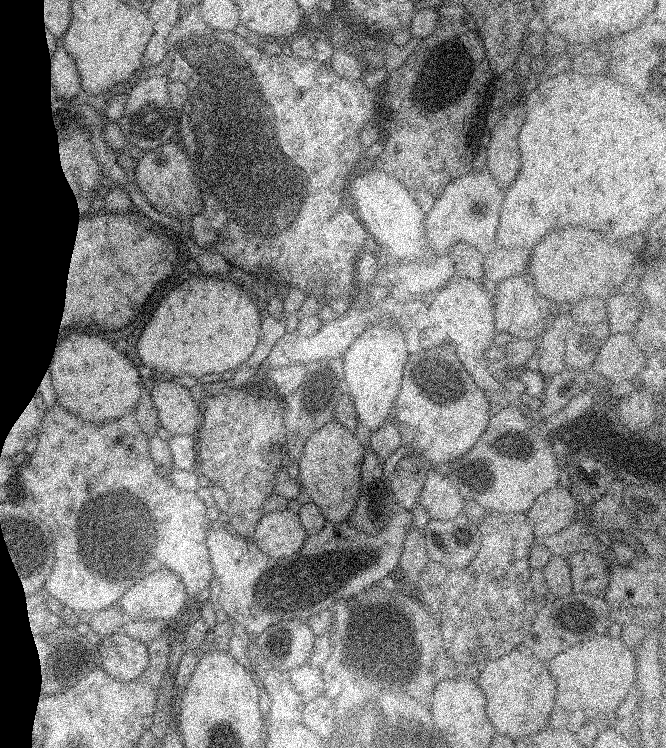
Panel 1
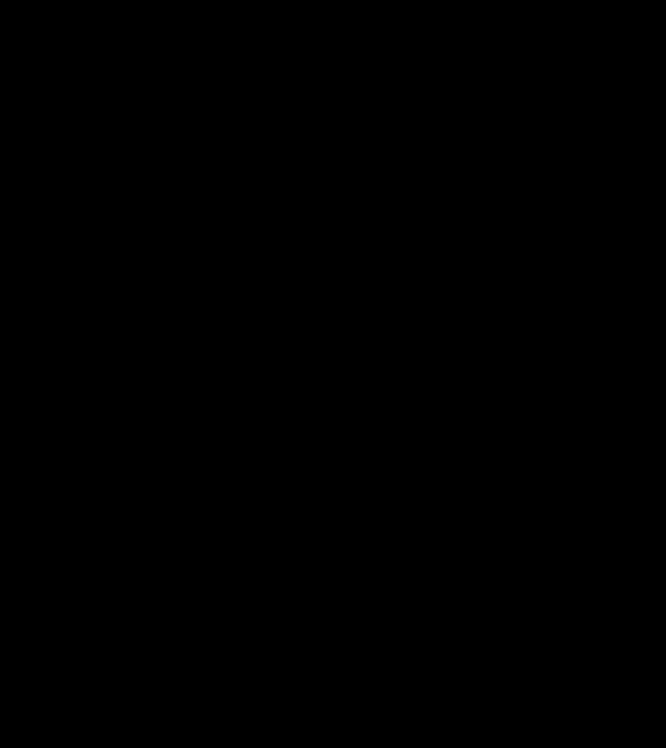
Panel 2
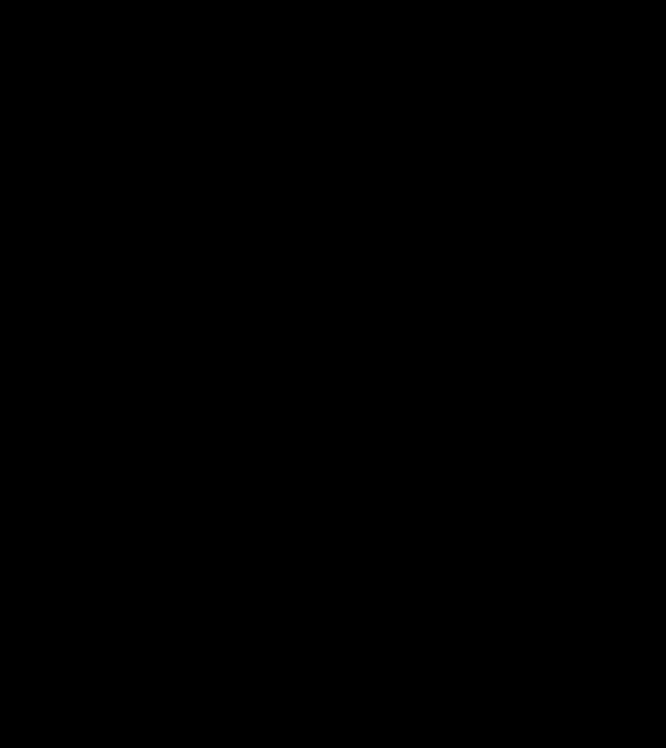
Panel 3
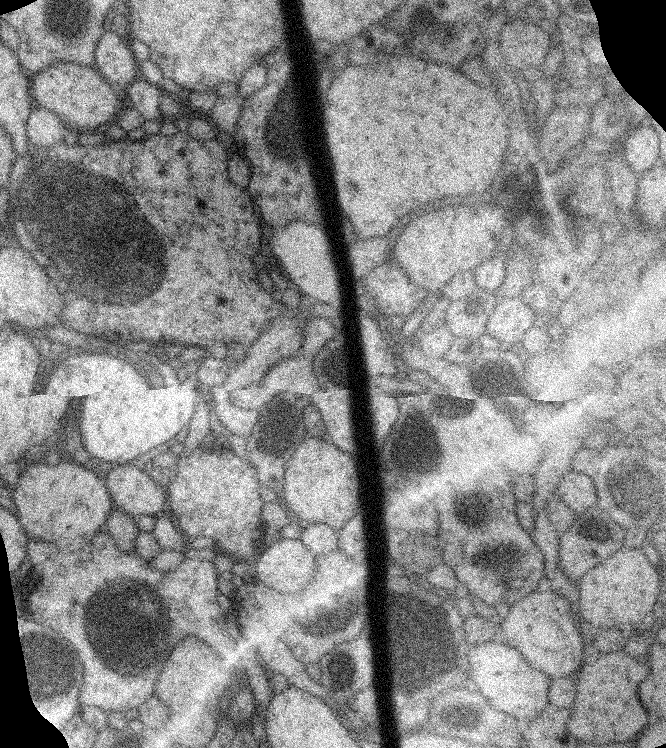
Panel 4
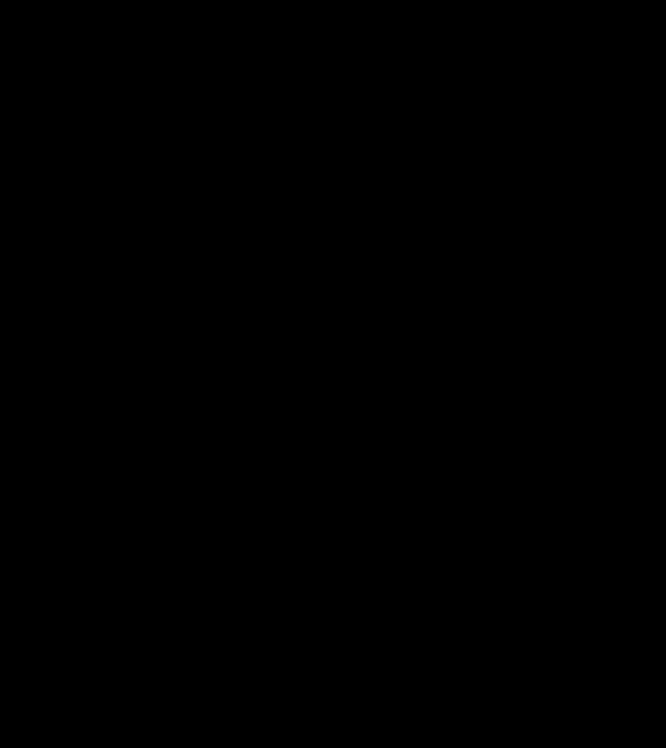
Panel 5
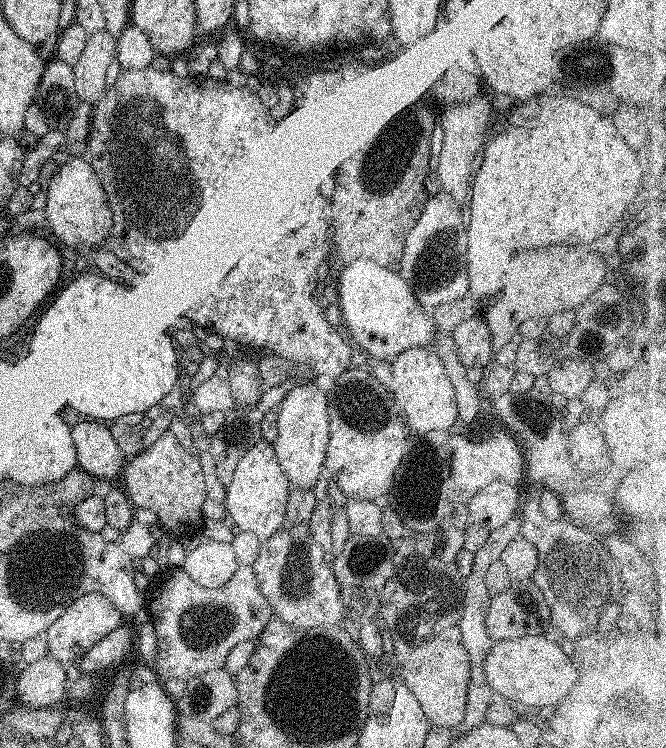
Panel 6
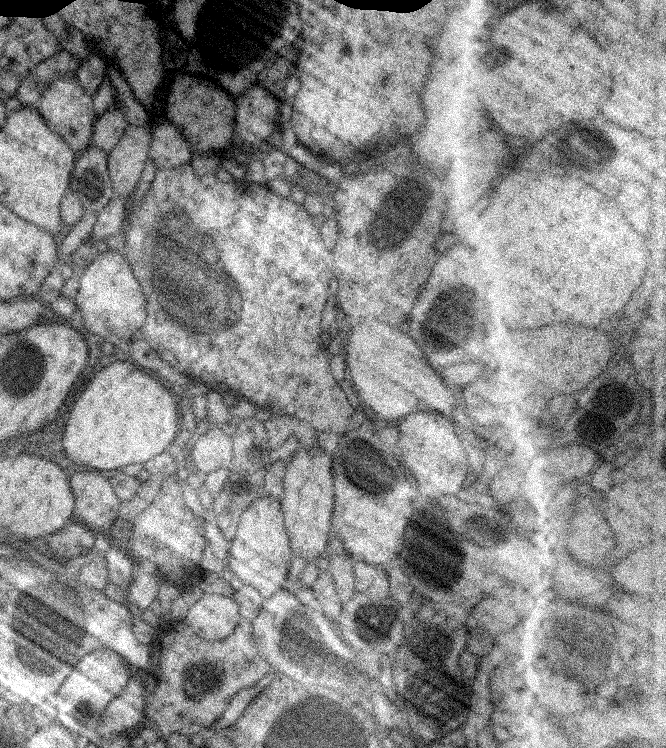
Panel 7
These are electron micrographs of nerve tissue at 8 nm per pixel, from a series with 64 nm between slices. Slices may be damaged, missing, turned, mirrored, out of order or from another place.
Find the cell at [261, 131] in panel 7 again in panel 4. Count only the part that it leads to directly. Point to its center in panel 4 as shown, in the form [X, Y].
[116, 61]

